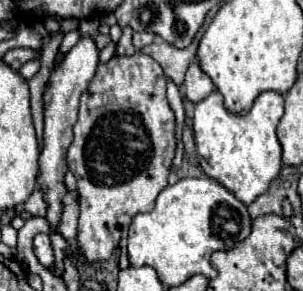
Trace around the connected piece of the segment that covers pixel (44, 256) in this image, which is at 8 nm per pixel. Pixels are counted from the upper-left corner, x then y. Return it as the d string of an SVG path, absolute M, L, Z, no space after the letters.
M37 234L33 238L33 252L35 252L35 256L39 258L39 262L47 270L53 270L55 268L55 254L53 254L53 246L51 246L49 234Z

